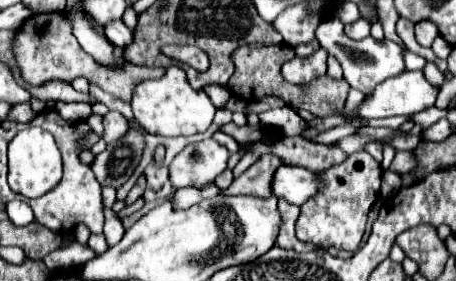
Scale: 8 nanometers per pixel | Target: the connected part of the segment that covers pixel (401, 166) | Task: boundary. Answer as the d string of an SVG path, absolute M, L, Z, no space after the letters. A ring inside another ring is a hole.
M407 152L407 156L395 156L393 162L391 162L391 166L389 166L387 170L397 172L397 174L403 174L403 172L409 172L413 166L415 166L415 160L413 160L413 156Z

